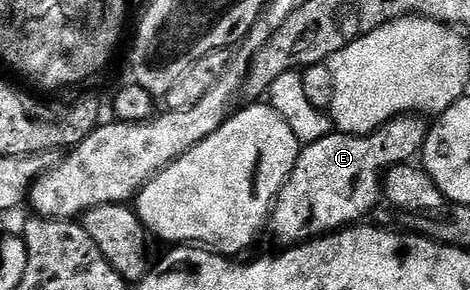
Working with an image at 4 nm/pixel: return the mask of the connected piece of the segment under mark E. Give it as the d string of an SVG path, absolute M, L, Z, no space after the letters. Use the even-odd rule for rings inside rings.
M405 116L403 118L390 120L385 124L385 126L378 128L373 134L342 134L339 132L333 132L331 134L327 134L322 140L318 140L314 144L303 147L300 151L300 155L298 156L298 160L296 161L294 172L290 172L290 176L286 180L286 184L282 188L282 192L276 198L276 204L272 207L272 213L270 215L270 230L273 230L273 232L276 233L277 240L281 242L279 245L284 248L299 246L302 242L312 241L313 238L322 238L326 234L331 234L337 230L342 230L349 226L355 226L363 223L365 219L367 219L364 217L366 217L376 205L381 205L382 183L388 173L388 169L390 169L391 166L403 166L411 163L413 159L415 159L412 157L414 157L415 154L417 157L417 155L423 151L424 141L426 140L429 129L429 123L425 121L423 117Z

